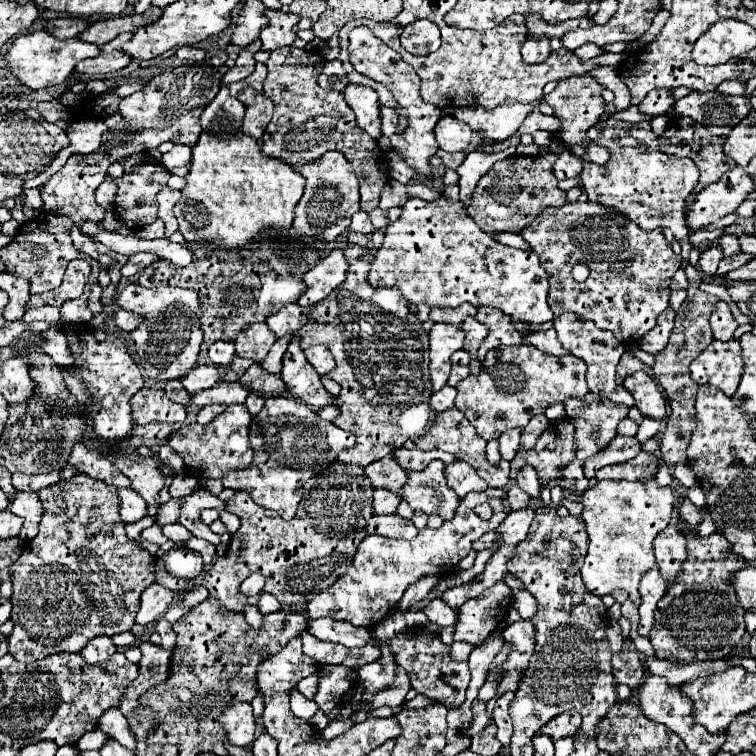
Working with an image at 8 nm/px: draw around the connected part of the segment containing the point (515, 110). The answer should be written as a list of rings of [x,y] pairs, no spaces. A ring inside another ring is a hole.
[[[501,104],[495,110],[465,106],[453,112],[457,120],[469,124],[473,132],[485,132],[489,140],[507,140],[513,136],[527,114],[529,104]]]

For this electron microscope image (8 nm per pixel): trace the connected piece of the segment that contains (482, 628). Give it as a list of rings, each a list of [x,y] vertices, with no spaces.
[[[505,582],[487,588],[481,598],[471,598],[459,608],[455,640],[479,646],[505,620],[511,608],[511,590]]]

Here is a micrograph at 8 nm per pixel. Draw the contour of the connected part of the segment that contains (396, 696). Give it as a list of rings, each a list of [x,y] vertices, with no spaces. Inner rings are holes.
[[[403,668],[397,670],[397,678],[395,678],[395,684],[387,690],[381,690],[375,694],[371,706],[373,708],[379,708],[379,706],[399,706],[405,702],[405,694],[409,692],[409,678],[407,678],[407,672]]]

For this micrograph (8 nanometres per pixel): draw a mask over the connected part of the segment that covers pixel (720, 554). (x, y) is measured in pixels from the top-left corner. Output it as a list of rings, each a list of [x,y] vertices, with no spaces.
[[[691,528],[687,530],[687,558],[677,580],[657,602],[655,624],[649,632],[655,658],[689,664],[693,660],[723,660],[733,654],[745,634],[745,610],[737,600],[731,578],[743,566],[743,556],[733,554],[719,532],[701,538]]]

